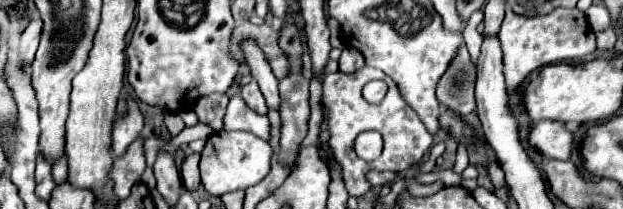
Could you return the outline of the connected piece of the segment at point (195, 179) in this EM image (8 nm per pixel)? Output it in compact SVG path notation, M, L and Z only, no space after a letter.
M190 154L186 156L186 160L180 166L180 174L182 174L182 182L184 188L190 192L196 192L200 188L200 170L198 170L198 154Z

